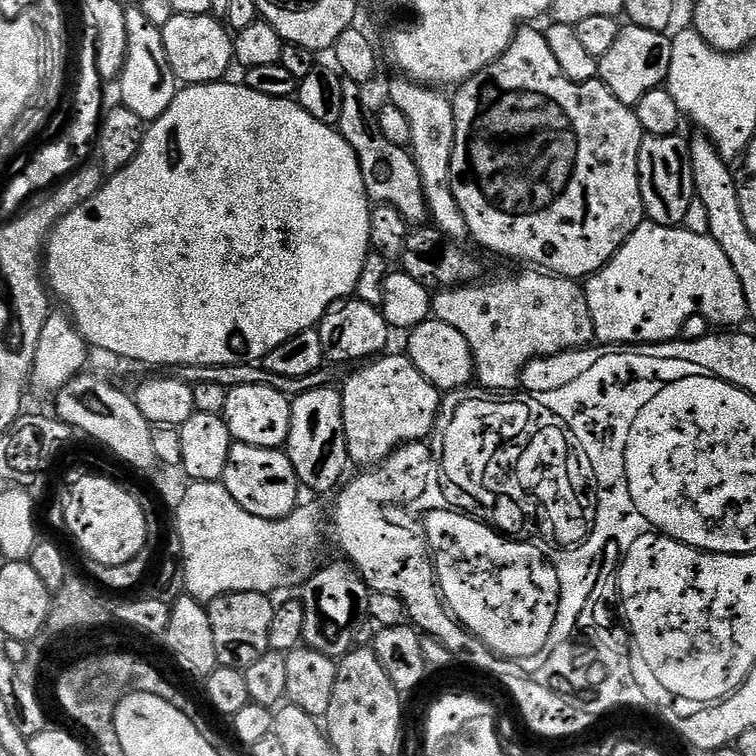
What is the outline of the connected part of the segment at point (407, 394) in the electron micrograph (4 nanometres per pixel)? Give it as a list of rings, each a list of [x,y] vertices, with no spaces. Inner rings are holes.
[[[381,355],[357,367],[355,369],[357,372],[345,382],[344,392],[342,388],[339,393],[340,413],[344,423],[342,444],[346,449],[347,459],[349,461],[352,459],[360,470],[375,469],[396,448],[401,448],[404,444],[416,444],[423,441],[425,439],[423,436],[435,426],[436,411],[440,408],[441,393],[408,361],[407,355],[388,355]]]

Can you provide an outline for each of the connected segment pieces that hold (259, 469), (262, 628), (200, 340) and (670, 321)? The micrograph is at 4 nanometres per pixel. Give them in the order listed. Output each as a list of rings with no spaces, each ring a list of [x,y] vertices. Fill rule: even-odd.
[[[233,443],[224,466],[222,483],[233,502],[246,512],[266,520],[281,520],[298,507],[298,481],[288,461],[287,451]]]
[[[235,592],[207,601],[217,665],[243,670],[258,662],[258,658],[268,655],[270,622],[274,611],[274,604],[268,600],[271,599],[262,592]]]
[[[217,82],[215,84],[189,84],[181,87],[176,97],[170,102],[170,106],[158,117],[151,121],[150,127],[145,131],[144,141],[140,144],[138,154],[127,164],[121,172],[109,175],[101,183],[100,189],[95,192],[82,206],[70,210],[70,214],[62,216],[46,245],[46,284],[53,293],[60,295],[60,300],[65,304],[63,307],[70,313],[70,319],[80,332],[82,339],[93,348],[110,350],[111,353],[121,355],[122,358],[136,359],[145,366],[151,364],[169,364],[173,370],[181,367],[226,367],[228,365],[243,364],[251,365],[253,362],[263,361],[264,356],[274,346],[282,346],[290,338],[302,334],[307,328],[316,328],[321,318],[328,313],[331,304],[337,304],[340,300],[347,300],[357,291],[359,276],[363,272],[365,261],[370,255],[368,239],[370,238],[370,201],[364,194],[364,183],[360,167],[356,161],[356,155],[350,150],[350,146],[339,134],[335,127],[318,122],[299,103],[292,98],[270,98],[266,94],[258,94],[250,90],[242,82],[228,84],[229,82]]]
[[[643,222],[631,229],[628,236],[624,240],[624,244],[612,257],[606,262],[606,266],[602,266],[592,276],[587,277],[583,281],[582,287],[584,290],[585,306],[589,310],[589,318],[592,320],[594,334],[599,343],[604,343],[604,346],[639,346],[642,344],[666,344],[675,339],[683,330],[683,324],[692,315],[701,315],[702,318],[708,320],[709,325],[716,324],[740,324],[743,320],[749,319],[748,307],[746,300],[742,294],[738,276],[734,274],[734,270],[730,266],[728,259],[718,245],[713,242],[710,236],[699,236],[688,231],[683,226],[669,226],[667,224],[654,224],[651,222]]]

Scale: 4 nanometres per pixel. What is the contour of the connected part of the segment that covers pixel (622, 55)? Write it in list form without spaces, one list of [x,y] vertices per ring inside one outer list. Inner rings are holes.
[[[625,27],[620,36],[598,60],[598,79],[619,104],[635,106],[647,92],[665,83],[672,46],[669,37],[662,32],[650,32],[645,28]]]

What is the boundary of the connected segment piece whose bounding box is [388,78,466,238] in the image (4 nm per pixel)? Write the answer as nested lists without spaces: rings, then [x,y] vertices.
[[[396,78],[388,88],[391,107],[397,108],[406,118],[412,131],[411,155],[414,157],[417,172],[424,194],[424,203],[428,209],[431,223],[445,237],[458,238],[464,236],[466,229],[464,220],[460,216],[452,193],[448,189],[448,163],[452,153],[452,140],[456,136],[456,129],[452,119],[452,107],[447,99],[443,100],[439,91],[423,84],[415,83],[407,78]]]

